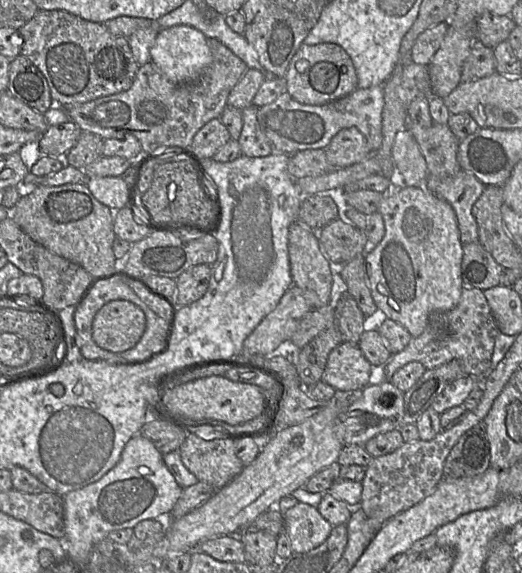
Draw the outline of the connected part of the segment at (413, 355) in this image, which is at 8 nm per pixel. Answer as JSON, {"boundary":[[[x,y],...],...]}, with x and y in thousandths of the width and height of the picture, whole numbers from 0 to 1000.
{"boundary":[[[887,496],[879,529],[868,539],[830,546],[812,579],[801,588],[789,588],[774,611],[751,618],[738,635],[739,660],[749,665],[755,651],[784,632],[801,630],[816,644],[831,644],[866,628],[877,628],[889,653],[918,661],[916,668],[923,670],[943,647],[943,618],[956,579],[927,508]]]}

